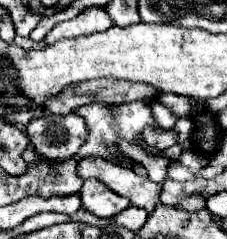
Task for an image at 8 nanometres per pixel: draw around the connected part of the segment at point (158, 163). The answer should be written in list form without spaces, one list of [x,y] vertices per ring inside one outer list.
[[[142,151],[140,155],[140,163],[148,169],[148,177],[156,183],[164,183],[164,179],[168,177],[168,165],[174,163],[176,159],[172,157],[160,157],[160,155],[148,155],[146,151]]]

